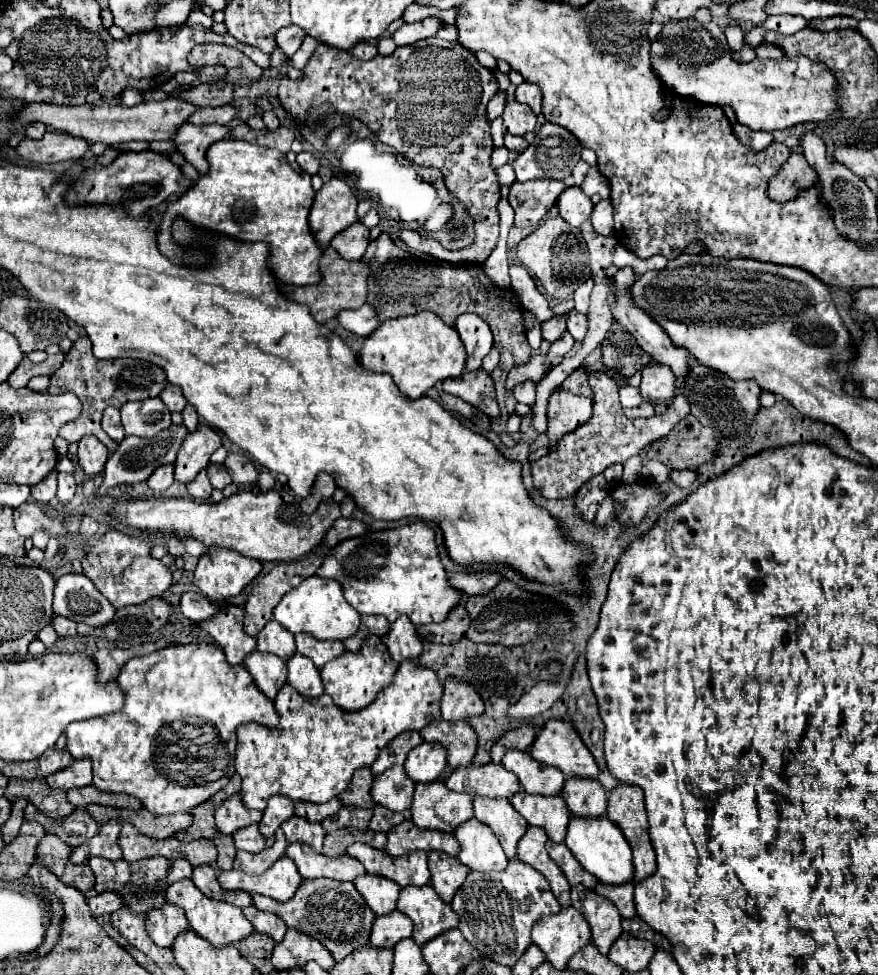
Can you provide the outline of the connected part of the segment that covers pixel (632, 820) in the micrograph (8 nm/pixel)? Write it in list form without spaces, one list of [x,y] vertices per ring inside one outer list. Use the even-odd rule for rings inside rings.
[[[618,784],[608,798],[608,820],[612,820],[628,840],[634,854],[634,880],[640,882],[656,872],[656,854],[648,836],[644,794],[638,786]]]

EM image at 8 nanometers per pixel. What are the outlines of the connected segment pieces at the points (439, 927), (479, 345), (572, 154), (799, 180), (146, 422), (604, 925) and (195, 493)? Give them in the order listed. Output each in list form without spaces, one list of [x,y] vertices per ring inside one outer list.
[[[432,886],[402,888],[398,910],[414,922],[414,942],[424,946],[432,938],[458,928],[456,912],[436,896]]]
[[[460,314],[456,320],[456,332],[466,348],[466,372],[480,370],[482,358],[494,344],[488,324],[476,314]]]
[[[546,122],[540,132],[536,134],[534,144],[530,144],[526,148],[524,154],[520,154],[512,166],[516,170],[516,178],[518,180],[530,180],[530,178],[552,178],[552,180],[562,180],[562,182],[570,182],[572,176],[572,168],[578,164],[580,160],[580,150],[582,144],[574,138],[574,134],[570,134],[566,128]]]
[[[792,154],[786,164],[780,168],[776,178],[770,180],[768,196],[776,202],[788,202],[794,198],[796,192],[814,186],[818,180],[814,168],[806,162],[802,154]]]
[[[160,398],[128,402],[120,408],[120,414],[126,434],[154,436],[170,426],[170,410]]]
[[[576,884],[572,888],[572,906],[586,918],[592,930],[592,942],[600,950],[600,954],[608,954],[610,946],[618,940],[622,934],[622,918],[612,908],[610,900],[604,900],[602,896],[596,896],[596,892],[588,892],[582,884]]]
[[[206,470],[200,472],[200,476],[198,476],[192,484],[188,484],[186,488],[188,488],[190,496],[196,498],[196,500],[206,500],[206,498],[210,498],[212,484],[210,484],[210,480],[208,480],[208,476],[206,476]]]

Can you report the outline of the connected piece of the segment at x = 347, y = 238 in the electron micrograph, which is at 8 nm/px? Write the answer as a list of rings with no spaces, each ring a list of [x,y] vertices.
[[[354,222],[348,230],[340,232],[340,236],[330,242],[330,246],[344,260],[360,260],[368,246],[368,228],[360,222]]]

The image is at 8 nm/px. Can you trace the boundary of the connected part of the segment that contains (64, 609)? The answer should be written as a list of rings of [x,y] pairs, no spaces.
[[[64,574],[54,588],[54,614],[94,628],[106,626],[116,608],[84,574]]]

